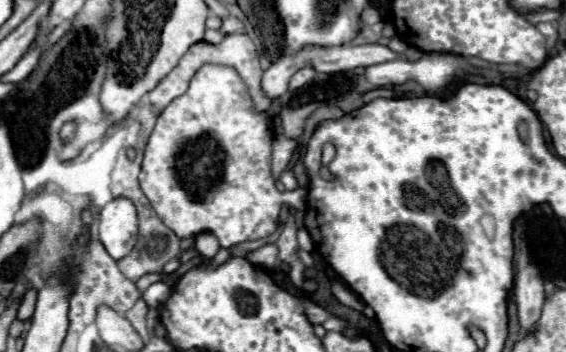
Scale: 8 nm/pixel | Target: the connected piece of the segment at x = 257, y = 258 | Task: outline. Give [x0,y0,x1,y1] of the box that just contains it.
[247,245,277,269]

